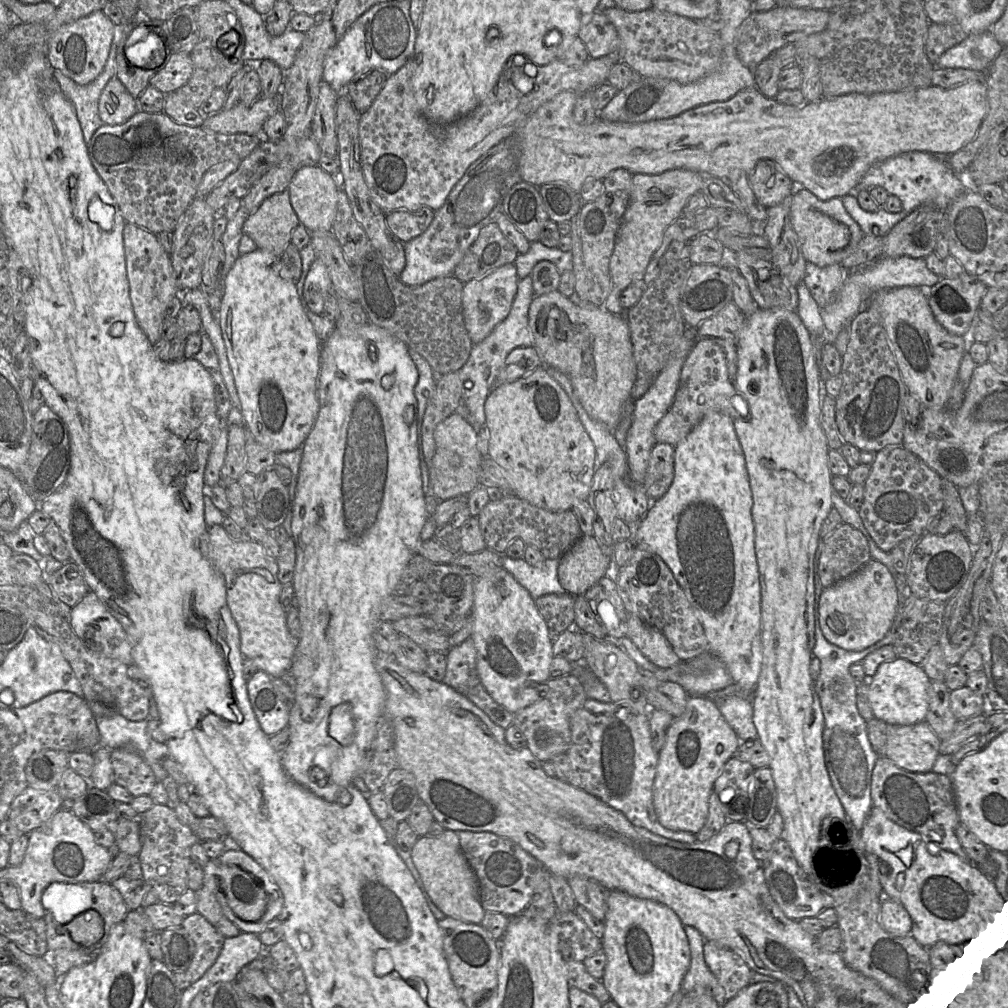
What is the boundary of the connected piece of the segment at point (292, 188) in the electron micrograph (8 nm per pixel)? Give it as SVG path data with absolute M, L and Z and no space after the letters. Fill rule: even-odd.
M318 165L303 166L296 171L287 191L300 224L310 234L315 231L332 231L339 195L337 177L329 174Z

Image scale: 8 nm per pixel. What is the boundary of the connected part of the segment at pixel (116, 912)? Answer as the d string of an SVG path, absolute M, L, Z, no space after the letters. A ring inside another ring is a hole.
M104 881L89 882L87 884L92 895L91 909L95 910L102 917L104 922L104 933L95 948L101 949L106 943L111 928L123 922L126 914L130 911L121 893L111 884Z

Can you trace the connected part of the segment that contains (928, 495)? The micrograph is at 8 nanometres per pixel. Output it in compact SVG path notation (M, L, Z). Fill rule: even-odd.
M886 446L876 452L864 483L864 499L858 513L867 532L884 552L902 540L922 536L930 520L943 510L942 477L903 446Z

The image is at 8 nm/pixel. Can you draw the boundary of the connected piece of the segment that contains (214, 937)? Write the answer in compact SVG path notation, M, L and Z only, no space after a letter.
M198 912L184 917L181 926L194 943L194 955L185 974L194 983L215 963L225 938Z

